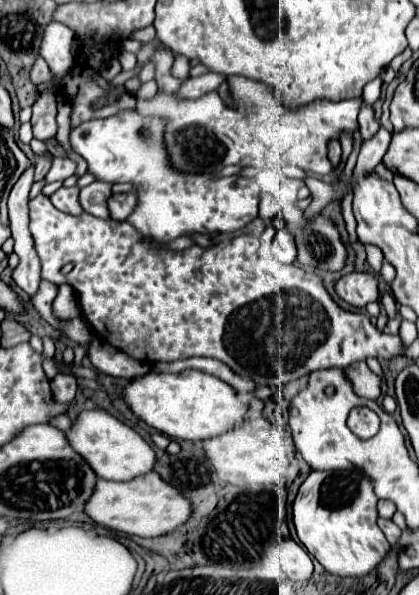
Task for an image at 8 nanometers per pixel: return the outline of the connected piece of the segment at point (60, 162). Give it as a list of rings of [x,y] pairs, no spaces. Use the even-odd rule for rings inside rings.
[[[55,158],[49,174],[45,176],[45,180],[47,180],[47,182],[65,180],[65,178],[69,178],[69,176],[75,176],[75,170],[77,170],[77,164],[75,164],[73,160],[69,160],[69,158]]]

